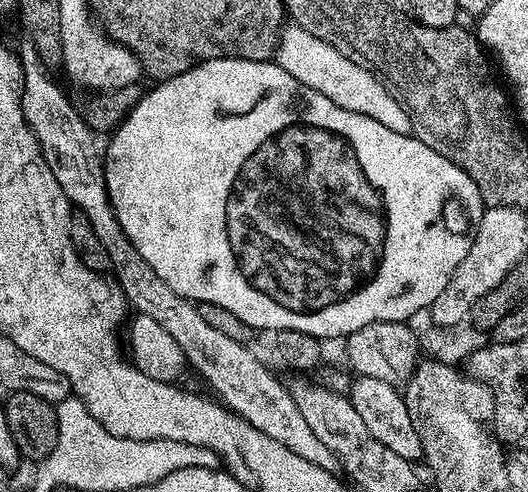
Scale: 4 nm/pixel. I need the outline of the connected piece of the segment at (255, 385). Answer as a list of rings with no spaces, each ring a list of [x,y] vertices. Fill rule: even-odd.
[[[22,40],[19,56],[21,78],[23,79],[23,91],[21,92],[23,115],[39,143],[39,151],[43,155],[43,159],[47,159],[47,167],[51,167],[51,175],[55,175],[55,183],[59,183],[59,187],[63,187],[63,195],[67,195],[70,206],[83,211],[83,215],[87,215],[87,223],[91,223],[91,228],[94,229],[95,236],[99,238],[99,243],[103,243],[103,251],[107,251],[107,255],[111,259],[112,276],[124,291],[130,306],[137,313],[151,315],[151,319],[155,319],[155,323],[159,323],[159,327],[163,327],[163,331],[167,331],[167,335],[171,335],[171,339],[175,339],[175,343],[179,343],[188,368],[194,369],[209,383],[210,387],[214,389],[212,392],[220,398],[229,412],[240,415],[247,423],[251,423],[251,427],[263,431],[263,435],[271,435],[271,439],[279,439],[279,443],[283,443],[283,447],[295,451],[295,455],[307,459],[307,463],[315,463],[315,467],[323,467],[323,471],[328,473],[340,474],[343,469],[341,461],[335,455],[335,451],[331,451],[331,447],[327,447],[327,443],[323,443],[315,435],[315,431],[311,431],[311,426],[307,424],[307,419],[303,419],[303,414],[299,411],[287,385],[285,389],[284,383],[249,350],[250,346],[246,342],[236,341],[227,335],[222,335],[216,327],[208,325],[204,321],[203,315],[199,315],[194,302],[188,301],[183,295],[175,295],[175,291],[171,291],[171,287],[167,287],[167,283],[163,283],[163,279],[159,279],[159,275],[155,275],[155,271],[151,271],[151,267],[147,267],[147,259],[143,259],[143,255],[139,255],[139,251],[135,251],[131,239],[127,239],[123,227],[119,227],[119,219],[115,219],[115,211],[111,207],[105,186],[105,168],[102,154],[99,152],[99,145],[97,149],[96,140],[98,138],[82,117],[82,110],[77,105],[73,106],[69,102],[68,95],[53,82],[54,74],[46,69],[29,40]]]

